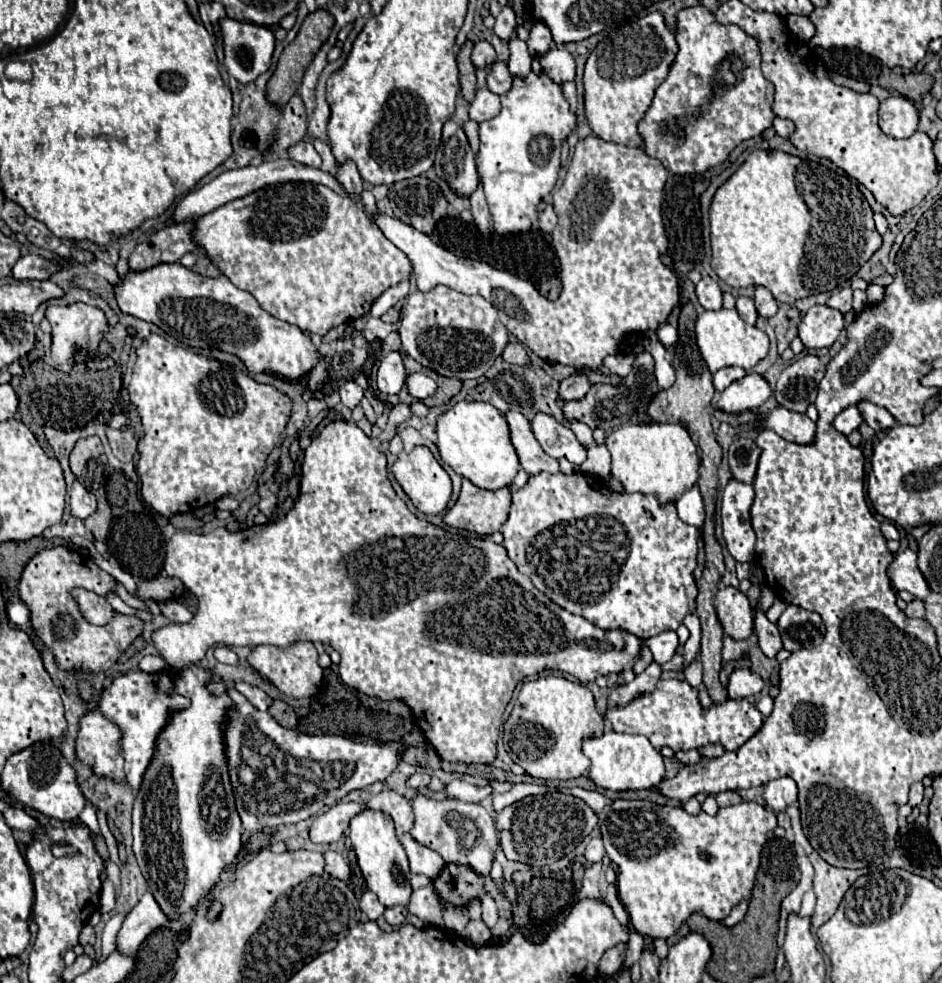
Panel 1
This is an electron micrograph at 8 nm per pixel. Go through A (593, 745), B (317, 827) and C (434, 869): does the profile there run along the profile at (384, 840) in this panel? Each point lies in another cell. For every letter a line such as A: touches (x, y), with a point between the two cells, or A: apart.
A: apart
B: touches (351, 819)
C: touches (405, 853)

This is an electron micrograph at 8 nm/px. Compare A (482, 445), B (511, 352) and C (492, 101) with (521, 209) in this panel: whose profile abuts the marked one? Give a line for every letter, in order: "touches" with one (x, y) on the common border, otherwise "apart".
A: apart
B: apart
C: touches (496, 114)

